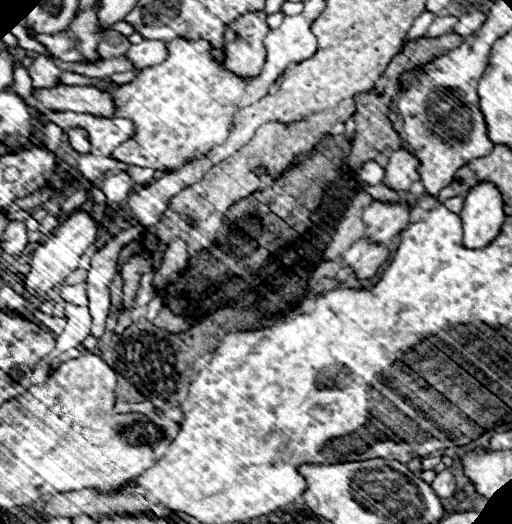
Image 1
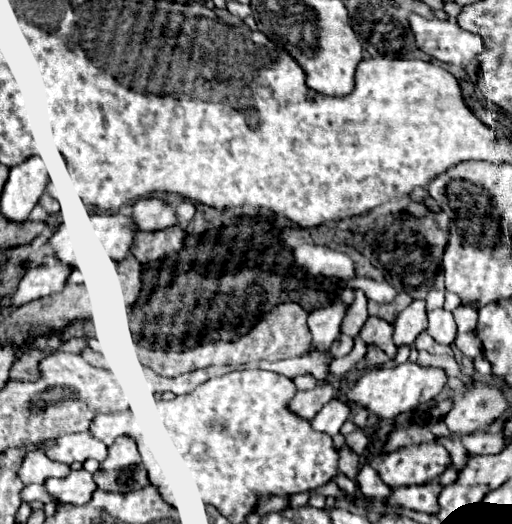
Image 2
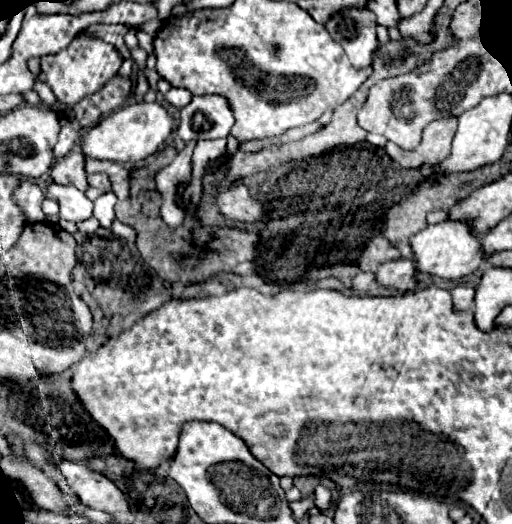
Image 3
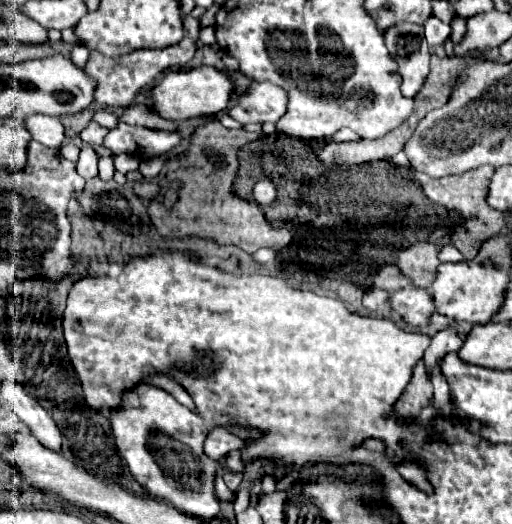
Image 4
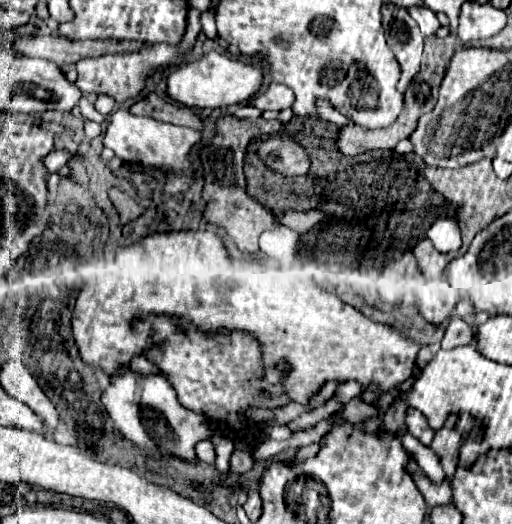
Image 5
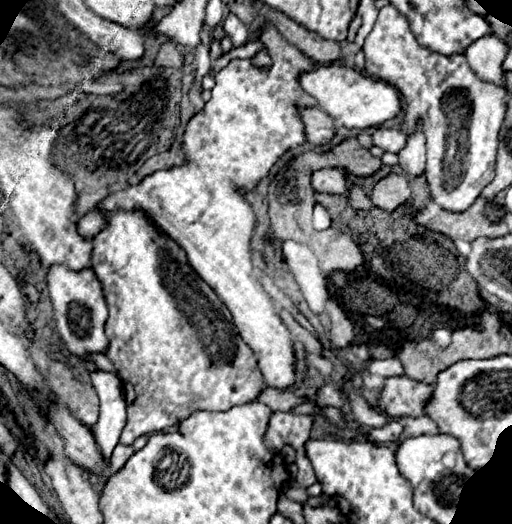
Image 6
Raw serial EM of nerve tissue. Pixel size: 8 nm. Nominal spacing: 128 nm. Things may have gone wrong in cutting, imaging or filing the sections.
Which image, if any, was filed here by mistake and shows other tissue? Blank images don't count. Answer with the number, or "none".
none

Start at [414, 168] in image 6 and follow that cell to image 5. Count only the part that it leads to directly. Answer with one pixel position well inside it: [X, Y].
[326, 111]

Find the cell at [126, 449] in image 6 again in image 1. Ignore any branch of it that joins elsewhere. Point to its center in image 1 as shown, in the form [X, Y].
[445, 484]

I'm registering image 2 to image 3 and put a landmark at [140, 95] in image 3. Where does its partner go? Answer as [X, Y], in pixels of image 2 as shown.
[360, 439]

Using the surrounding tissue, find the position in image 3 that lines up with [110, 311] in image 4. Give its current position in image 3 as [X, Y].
[128, 348]

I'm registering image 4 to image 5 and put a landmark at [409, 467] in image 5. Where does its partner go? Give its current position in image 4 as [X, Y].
[404, 467]

